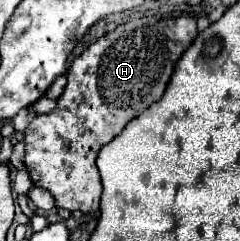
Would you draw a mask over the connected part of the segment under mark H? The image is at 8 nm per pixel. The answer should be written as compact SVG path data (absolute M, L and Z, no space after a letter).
M141 17L121 23L105 37L91 43L71 63L67 71L67 85L63 95L57 99L57 107L51 113L37 115L31 121L31 125L25 129L25 167L29 171L29 177L37 187L43 187L53 195L57 207L65 207L69 211L79 209L83 213L99 211L101 179L95 165L99 149L105 143L109 143L113 137L117 137L131 119L135 119L151 103L161 99L177 59L195 41L195 37L197 37L197 23L193 17L177 17L177 19Z

